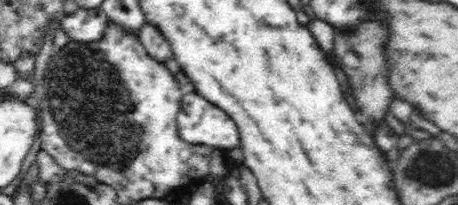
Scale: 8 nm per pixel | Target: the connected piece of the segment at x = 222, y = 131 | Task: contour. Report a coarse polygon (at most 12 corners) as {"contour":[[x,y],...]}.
{"contour":[[192,91],[177,111],[181,139],[240,147],[228,113]]}

